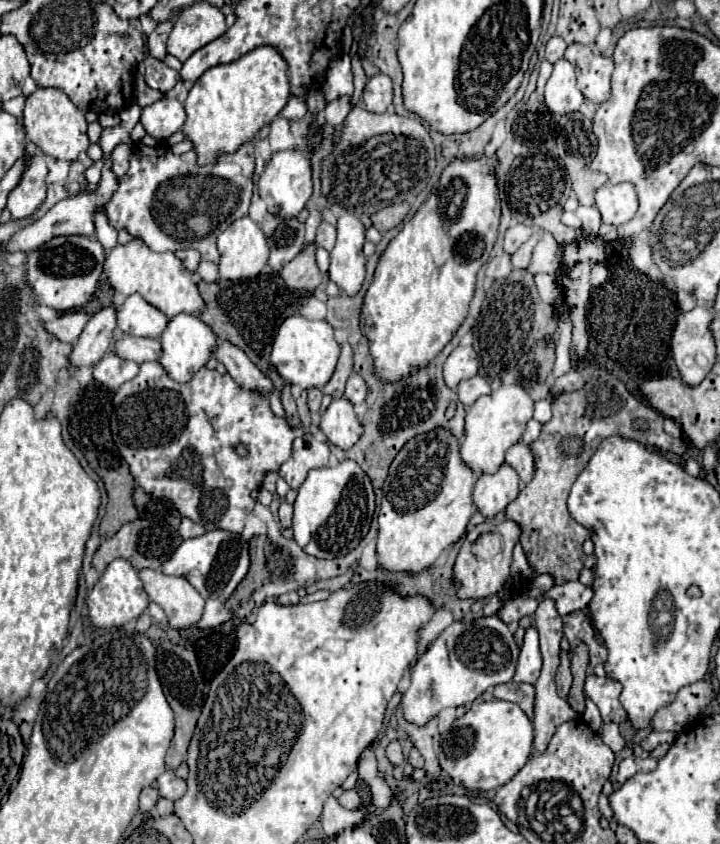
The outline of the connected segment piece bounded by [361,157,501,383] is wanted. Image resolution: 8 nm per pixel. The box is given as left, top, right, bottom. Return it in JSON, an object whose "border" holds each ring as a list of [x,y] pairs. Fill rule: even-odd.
{"border":[[[495,157],[469,161],[455,159],[455,163],[443,169],[439,183],[419,207],[415,217],[403,225],[397,237],[391,239],[383,251],[361,309],[361,331],[369,339],[369,353],[373,357],[375,375],[379,381],[395,383],[429,365],[463,323],[475,293],[477,271],[489,259],[497,239],[501,209],[497,197],[497,179],[493,175],[495,165]]]}

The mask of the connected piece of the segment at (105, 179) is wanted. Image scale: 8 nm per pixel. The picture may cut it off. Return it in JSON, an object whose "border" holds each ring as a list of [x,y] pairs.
{"border":[[[111,157],[105,159],[105,165],[103,165],[103,175],[101,175],[101,181],[99,181],[99,189],[97,193],[79,193],[75,197],[67,197],[59,203],[55,203],[41,219],[21,227],[11,239],[9,243],[5,243],[1,247],[1,251],[7,251],[7,253],[15,253],[15,251],[31,251],[35,247],[41,247],[43,243],[51,241],[53,237],[59,237],[59,235],[91,235],[95,231],[95,223],[91,219],[93,215],[93,209],[97,205],[107,205],[111,195],[115,193],[115,187],[117,187],[117,177],[115,173],[111,171]]]}

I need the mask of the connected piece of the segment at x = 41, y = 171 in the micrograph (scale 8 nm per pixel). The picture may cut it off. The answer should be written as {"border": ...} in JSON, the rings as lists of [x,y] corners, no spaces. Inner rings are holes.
{"border":[[[39,155],[31,157],[19,187],[15,187],[15,191],[11,191],[7,199],[7,209],[11,211],[13,219],[17,221],[27,219],[43,205],[45,193],[47,193],[45,177],[47,177],[47,165],[43,157]]]}

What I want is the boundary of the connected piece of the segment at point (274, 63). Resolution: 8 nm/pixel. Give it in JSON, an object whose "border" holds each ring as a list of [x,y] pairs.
{"border":[[[263,45],[229,65],[217,65],[205,71],[191,87],[185,99],[187,119],[185,137],[193,143],[197,163],[215,163],[225,153],[235,153],[243,143],[251,141],[263,125],[267,125],[289,99],[287,63],[277,49]]]}

